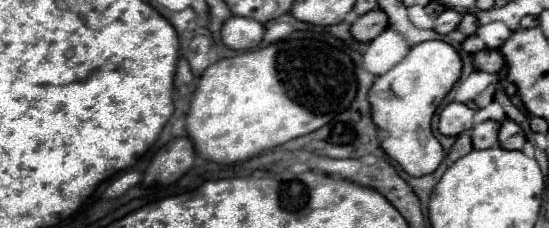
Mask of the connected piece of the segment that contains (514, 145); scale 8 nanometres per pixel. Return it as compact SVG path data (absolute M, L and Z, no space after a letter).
M506 119L502 121L502 127L500 127L500 145L504 149L522 149L526 143L526 137L524 137L524 131L518 129L518 123Z

